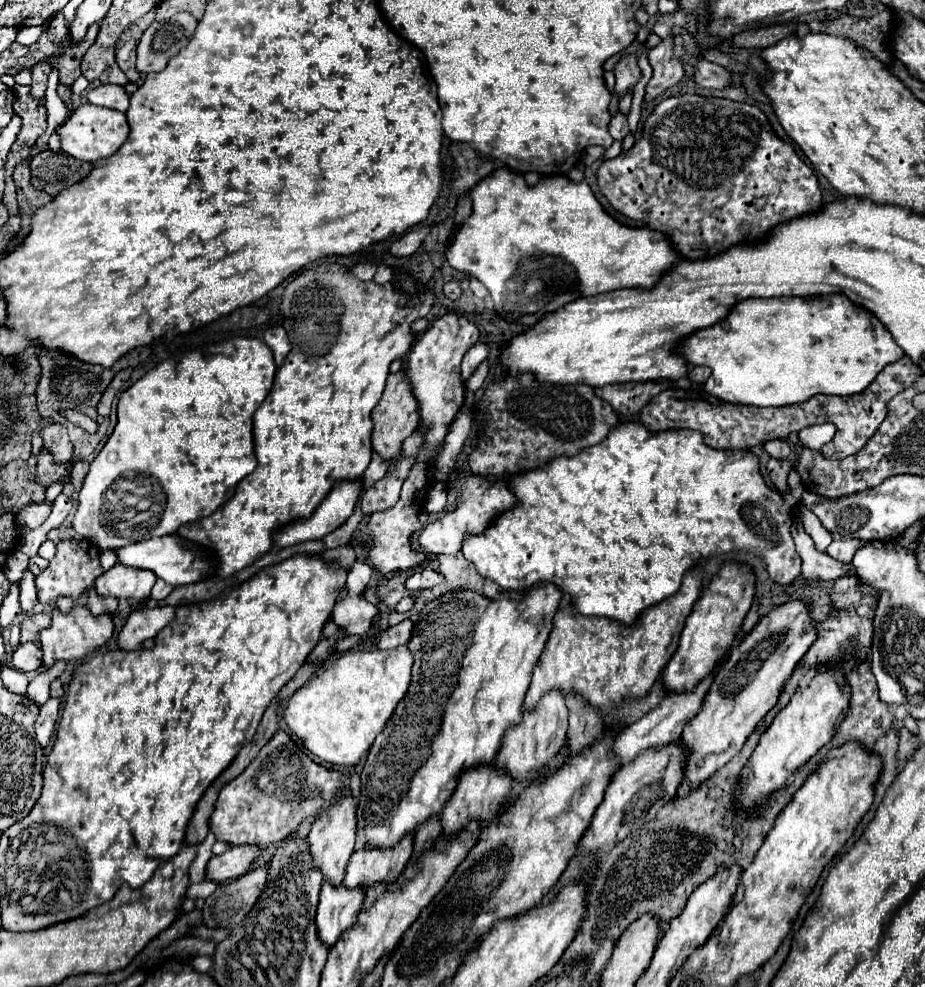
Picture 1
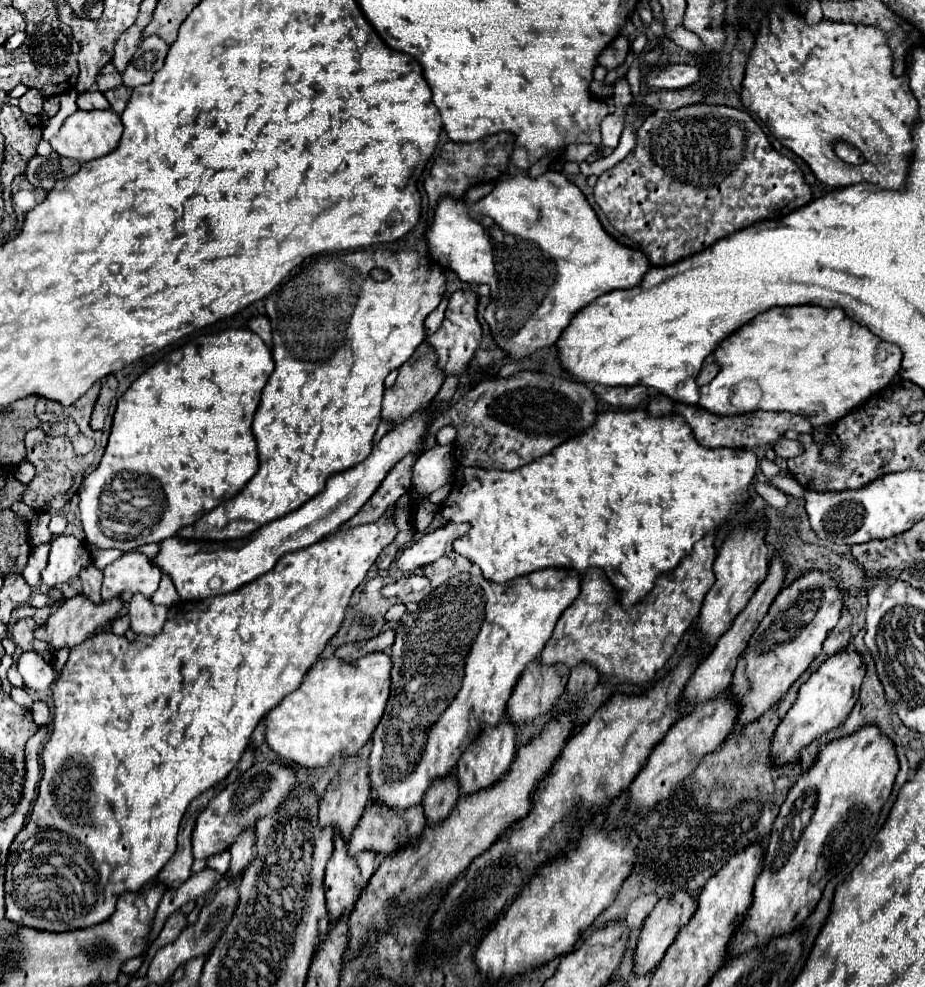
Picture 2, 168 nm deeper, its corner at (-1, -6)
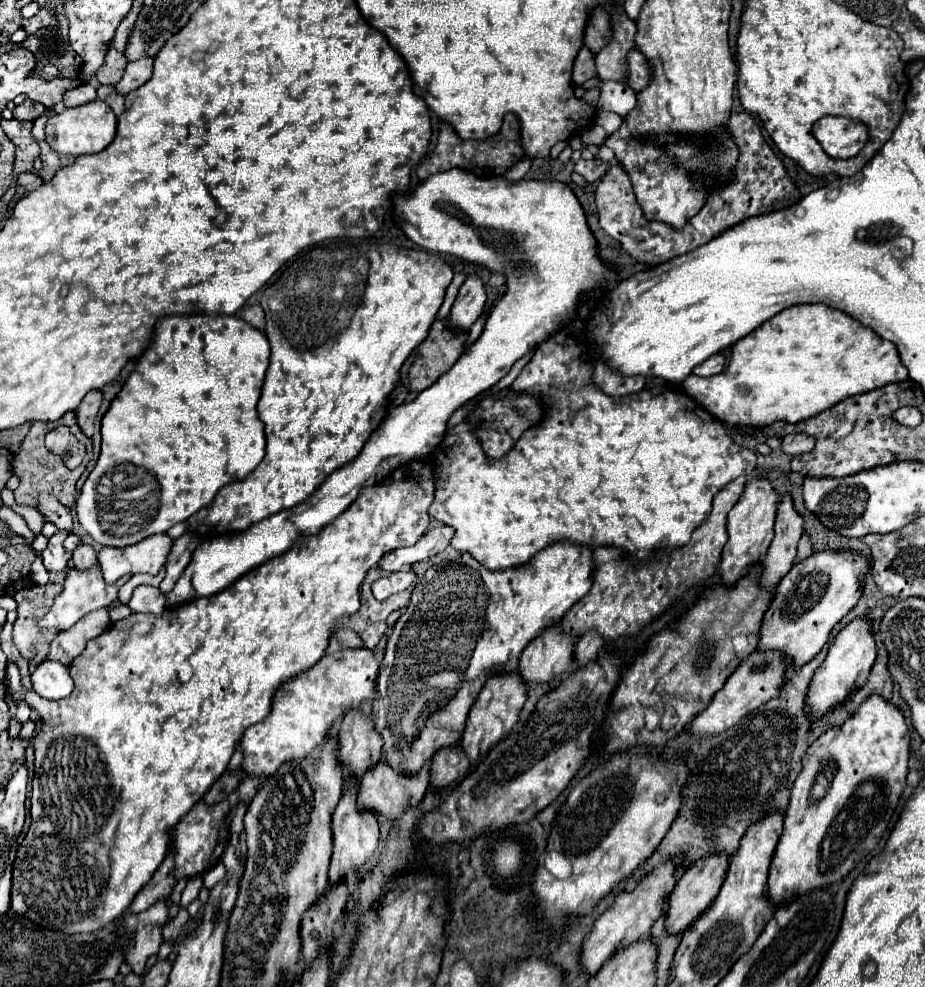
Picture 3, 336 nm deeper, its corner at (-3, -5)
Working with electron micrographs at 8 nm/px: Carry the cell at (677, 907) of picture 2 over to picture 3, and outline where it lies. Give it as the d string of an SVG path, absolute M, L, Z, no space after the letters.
M710 854L710 856L704 856L702 860L698 860L696 864L688 866L684 876L676 882L674 890L670 892L668 896L668 910L664 914L664 930L666 934L682 934L706 908L708 904L716 898L720 886L722 886L722 880L724 880L724 874L726 874L726 868L728 868L728 856L726 854Z

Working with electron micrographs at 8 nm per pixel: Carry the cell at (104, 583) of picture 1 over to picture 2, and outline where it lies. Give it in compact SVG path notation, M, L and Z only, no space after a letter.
M124 553L104 569L102 599L112 599L122 593L144 593L146 597L152 597L158 589L160 577L162 571L156 569L144 553Z

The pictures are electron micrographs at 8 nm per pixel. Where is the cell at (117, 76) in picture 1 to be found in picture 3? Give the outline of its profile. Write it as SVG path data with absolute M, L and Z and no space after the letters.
M110 48L108 54L106 54L104 64L102 64L100 70L96 72L98 82L100 82L100 84L112 84L112 86L118 84L120 78L122 78L122 74L124 74L124 70L126 70L126 64L128 64L126 56L120 54L120 52L116 52L114 48Z

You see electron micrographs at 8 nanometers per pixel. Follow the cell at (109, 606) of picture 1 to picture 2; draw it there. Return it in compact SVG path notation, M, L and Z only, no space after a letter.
M90 563L84 573L80 573L80 581L82 581L82 591L94 601L94 603L100 603L100 585L102 585L102 571Z

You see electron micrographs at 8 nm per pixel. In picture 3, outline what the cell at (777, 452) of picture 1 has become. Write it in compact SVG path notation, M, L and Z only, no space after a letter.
M792 432L792 434L786 434L786 436L782 438L782 450L784 450L786 454L796 456L796 454L810 452L812 448L814 448L814 438L812 438L812 436Z

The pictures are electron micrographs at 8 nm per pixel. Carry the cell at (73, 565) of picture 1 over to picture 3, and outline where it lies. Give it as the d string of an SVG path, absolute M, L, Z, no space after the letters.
M56 532L50 540L46 550L42 552L42 560L48 572L66 572L68 570L68 560L72 558L72 552L64 548L68 532Z

